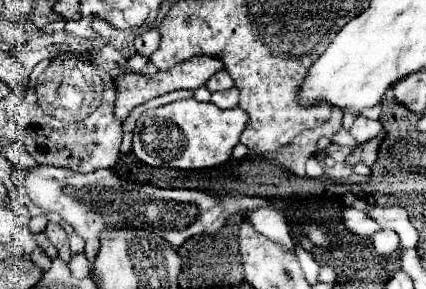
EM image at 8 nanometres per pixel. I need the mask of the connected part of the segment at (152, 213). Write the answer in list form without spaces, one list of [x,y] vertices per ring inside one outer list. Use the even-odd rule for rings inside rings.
[[[37,165],[35,169],[23,169],[25,189],[29,199],[41,207],[51,209],[67,221],[73,231],[85,239],[85,255],[95,259],[95,247],[99,247],[99,231],[109,225],[145,227],[161,233],[173,247],[179,247],[193,235],[215,233],[225,225],[225,219],[233,213],[247,215],[249,211],[263,207],[265,199],[259,197],[223,197],[223,205],[217,197],[203,191],[189,189],[159,189],[153,185],[131,183],[115,175],[111,169],[99,169],[93,173],[77,173],[53,165]]]

